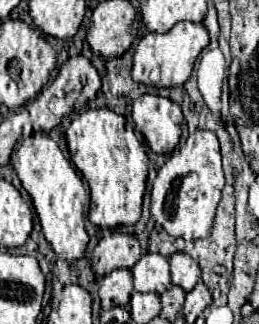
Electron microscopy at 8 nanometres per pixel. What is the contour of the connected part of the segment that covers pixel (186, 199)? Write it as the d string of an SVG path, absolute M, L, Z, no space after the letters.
M195 131L179 145L169 161L157 171L151 189L151 215L173 237L201 239L207 237L213 225L221 189L225 185L217 135L213 131Z

